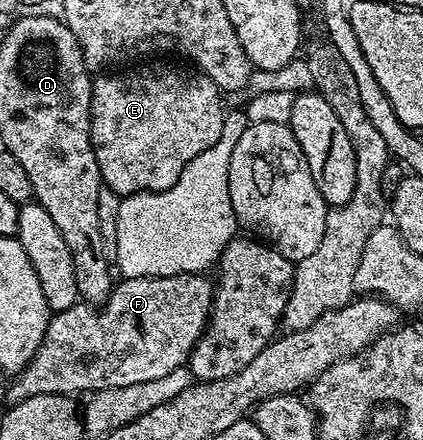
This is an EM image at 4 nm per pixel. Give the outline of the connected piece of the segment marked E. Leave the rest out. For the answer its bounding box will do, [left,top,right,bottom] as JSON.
[92,72,226,198]

